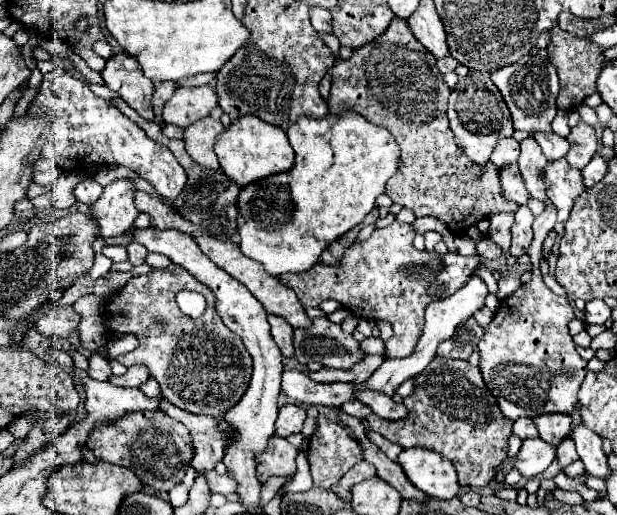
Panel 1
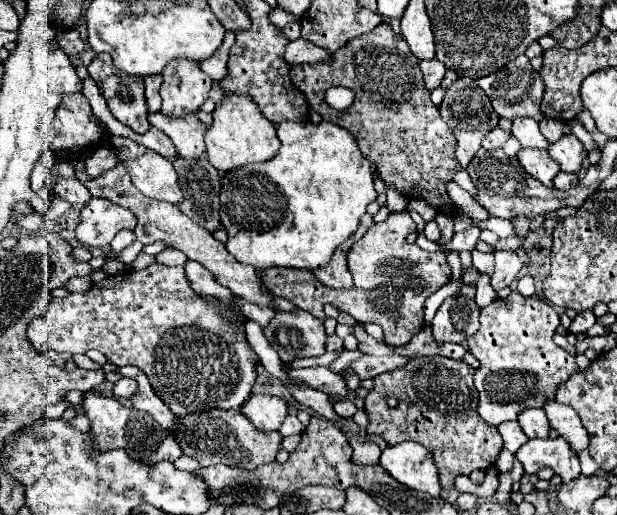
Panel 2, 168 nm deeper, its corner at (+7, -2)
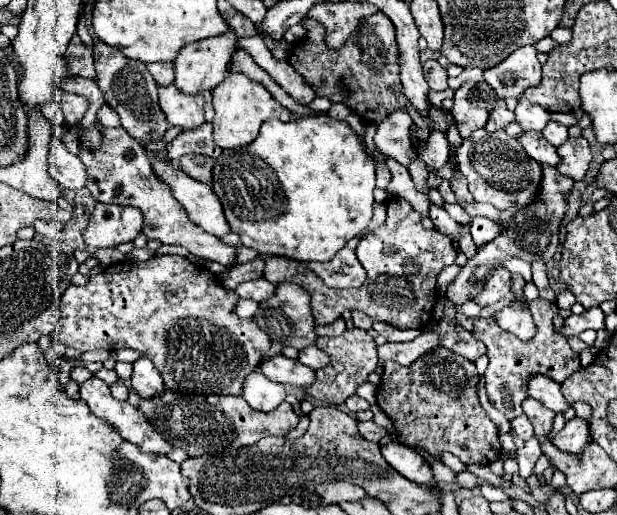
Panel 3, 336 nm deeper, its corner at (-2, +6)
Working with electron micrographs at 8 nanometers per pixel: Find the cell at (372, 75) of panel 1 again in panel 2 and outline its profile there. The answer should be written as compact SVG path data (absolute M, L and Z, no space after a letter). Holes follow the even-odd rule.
M386 22L378 24L374 32L350 40L328 60L292 66L290 80L302 90L314 112L340 128L344 126L354 136L362 154L376 166L386 186L398 188L404 196L428 198L444 214L452 212L446 182L460 170L454 156L454 134L440 118L438 108L430 100L430 92L422 84L422 70L416 56ZM330 86L350 88L356 94L354 104L344 112L330 108L324 102L324 92Z

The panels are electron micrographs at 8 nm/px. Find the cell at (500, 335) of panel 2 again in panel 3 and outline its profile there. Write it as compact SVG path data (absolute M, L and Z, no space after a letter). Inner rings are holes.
M537 298L537 300L525 300L525 306L529 308L529 312L535 320L535 326L537 326L537 334L531 340L521 340L515 334L503 330L495 318L477 318L475 326L473 326L475 338L487 346L489 366L485 370L485 388L487 388L489 402L501 414L505 414L509 420L523 414L521 402L529 396L527 380L531 380L537 374L543 374L561 384L567 376L571 376L573 372L577 372L581 368L579 354L573 352L571 346L567 344L567 338L559 336L553 328L551 320L553 320L553 316L559 314L557 304L551 300Z

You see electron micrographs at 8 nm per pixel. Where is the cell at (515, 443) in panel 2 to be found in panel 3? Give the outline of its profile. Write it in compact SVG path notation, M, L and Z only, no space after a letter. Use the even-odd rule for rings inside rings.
M521 414L521 416L517 416L517 418L511 420L511 430L513 430L521 440L529 440L529 438L533 436L533 424L531 424L531 420L529 420L525 414Z

